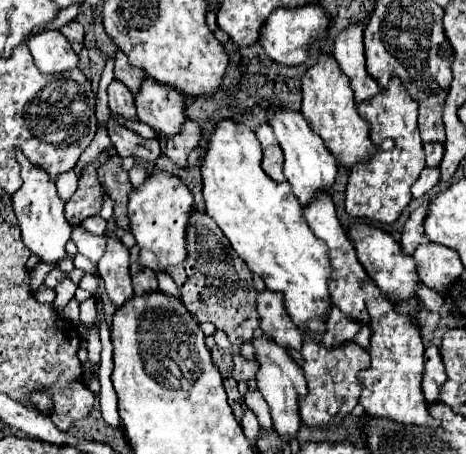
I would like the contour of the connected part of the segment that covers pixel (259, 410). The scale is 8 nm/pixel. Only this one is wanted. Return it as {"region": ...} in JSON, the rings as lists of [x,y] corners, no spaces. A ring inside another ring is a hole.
{"region":[[[256,389],[256,391],[248,391],[248,393],[244,395],[244,405],[254,411],[254,415],[258,417],[258,421],[260,421],[260,425],[262,425],[264,429],[270,429],[270,427],[272,427],[272,421],[270,421],[272,417],[270,417],[268,403],[266,403],[264,397],[258,393],[258,389]]]}

